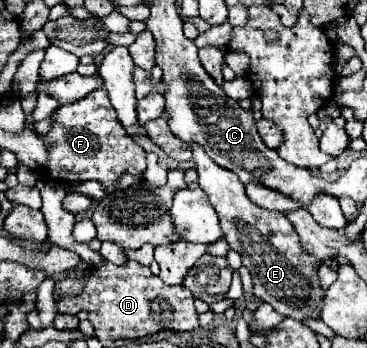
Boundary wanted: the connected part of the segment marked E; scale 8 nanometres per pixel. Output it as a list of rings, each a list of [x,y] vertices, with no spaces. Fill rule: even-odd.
[[[194,144],[190,148],[194,162],[198,164],[196,172],[200,188],[206,192],[212,208],[220,218],[224,238],[230,248],[242,256],[244,266],[252,274],[254,296],[262,302],[268,302],[278,314],[286,318],[294,318],[298,322],[306,318],[320,318],[322,300],[326,294],[318,278],[320,260],[302,248],[300,238],[286,214],[256,206],[252,200],[248,200],[244,184],[234,172],[228,172],[212,162],[200,146]]]

